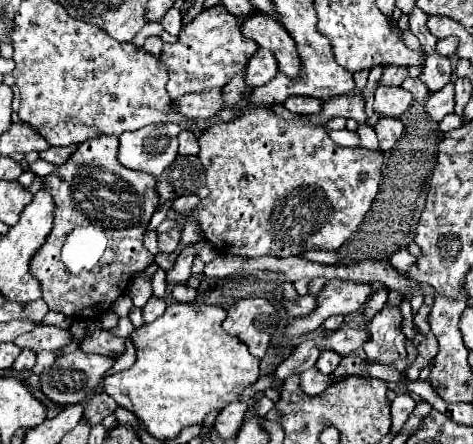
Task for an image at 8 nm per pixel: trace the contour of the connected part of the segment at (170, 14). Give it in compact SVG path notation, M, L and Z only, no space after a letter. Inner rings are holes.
M171 7L159 23L167 29L167 33L179 35L179 31L181 31L181 11L175 9L175 7Z

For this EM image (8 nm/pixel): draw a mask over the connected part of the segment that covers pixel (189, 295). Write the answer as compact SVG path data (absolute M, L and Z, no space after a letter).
M175 285L173 291L171 291L171 295L179 303L191 303L197 297L197 291L191 289L191 287L187 287L187 285Z

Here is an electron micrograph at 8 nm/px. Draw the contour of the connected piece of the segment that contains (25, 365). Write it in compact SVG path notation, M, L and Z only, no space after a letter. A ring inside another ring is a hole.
M23 349L23 351L21 351L21 355L13 361L13 369L17 369L17 371L33 369L33 367L35 367L35 363L37 363L35 353L33 353L31 349Z

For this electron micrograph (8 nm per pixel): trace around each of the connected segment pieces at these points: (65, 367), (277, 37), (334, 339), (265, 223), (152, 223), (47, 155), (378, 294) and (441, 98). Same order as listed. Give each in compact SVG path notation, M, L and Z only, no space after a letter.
M73 351L69 355L59 355L57 361L43 371L41 377L41 389L43 393L51 399L57 401L59 405L75 405L75 403L83 403L87 399L91 399L103 383L105 373L113 367L115 359L113 357L105 357L105 355L93 355L93 353L83 353L83 351Z
M255 13L243 23L241 31L247 37L253 37L259 47L269 49L275 55L279 73L287 75L289 79L297 79L301 75L301 59L297 55L293 39L273 17L265 13Z
M341 327L333 333L329 333L329 349L337 351L339 355L349 355L351 351L363 349L363 345L369 341L369 333L365 329L351 329L351 327Z
M349 93L349 95L341 95L341 97L333 97L325 101L325 107L319 115L315 117L301 117L301 121L283 121L281 117L277 117L275 113L271 113L271 109L259 107L259 109L249 109L243 117L231 121L231 123L219 123L207 131L203 131L203 135L199 137L199 159L203 163L203 167L207 169L207 189L209 189L209 197L201 199L201 203L197 205L197 209L191 213L201 229L203 229L203 237L223 255L241 255L241 257L261 257L261 255L271 255L271 257L293 257L303 253L305 249L323 249L323 251L337 251L363 223L365 215L369 213L379 187L381 187L381 177L383 177L383 165L385 165L385 155L383 151L369 151L363 147L339 147L333 145L333 141L329 139L329 135L319 127L321 123L325 123L325 117L345 117L346 119L355 119L358 124L363 123L367 119L364 111L365 97L363 93Z
M173 200L168 201L163 206L158 208L149 221L149 225L147 225L147 230L152 231L155 230L157 225L166 219L166 215L170 209L172 209Z
M69 145L69 147L51 147L51 149L43 151L41 157L43 157L45 161L51 161L51 163L61 165L65 159L71 157L71 153L75 153L75 147L77 147L77 145Z
M377 289L377 291L373 293L371 301L369 301L367 307L363 309L363 315L365 315L367 321L371 321L371 319L383 309L383 305L385 305L385 301L387 301L387 293L389 293L389 289Z
M447 83L443 89L439 89L437 93L433 93L427 103L425 109L431 115L431 119L441 121L445 115L453 113L453 83Z

